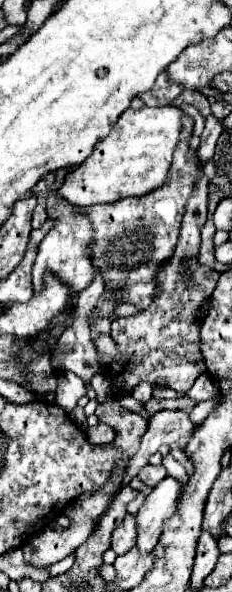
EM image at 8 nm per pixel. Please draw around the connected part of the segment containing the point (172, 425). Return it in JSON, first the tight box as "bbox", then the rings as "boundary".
{"bbox":[123,409,193,485],"boundary":[[[161,409],[161,411],[153,413],[153,417],[149,419],[149,429],[141,439],[141,447],[129,461],[129,469],[123,479],[123,485],[127,485],[143,465],[147,465],[149,457],[153,453],[157,453],[157,449],[161,445],[181,443],[191,431],[193,431],[193,423],[189,421],[187,411]]]}

